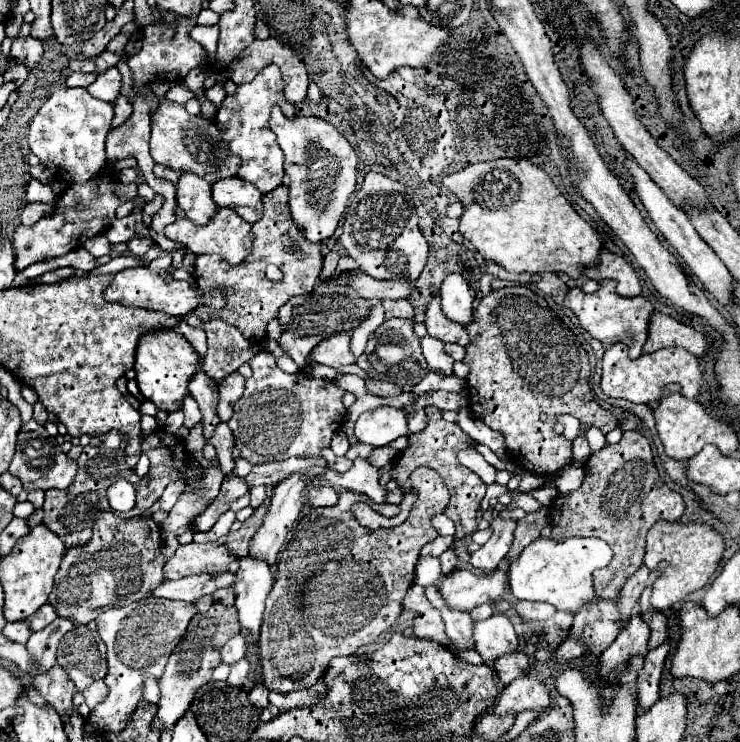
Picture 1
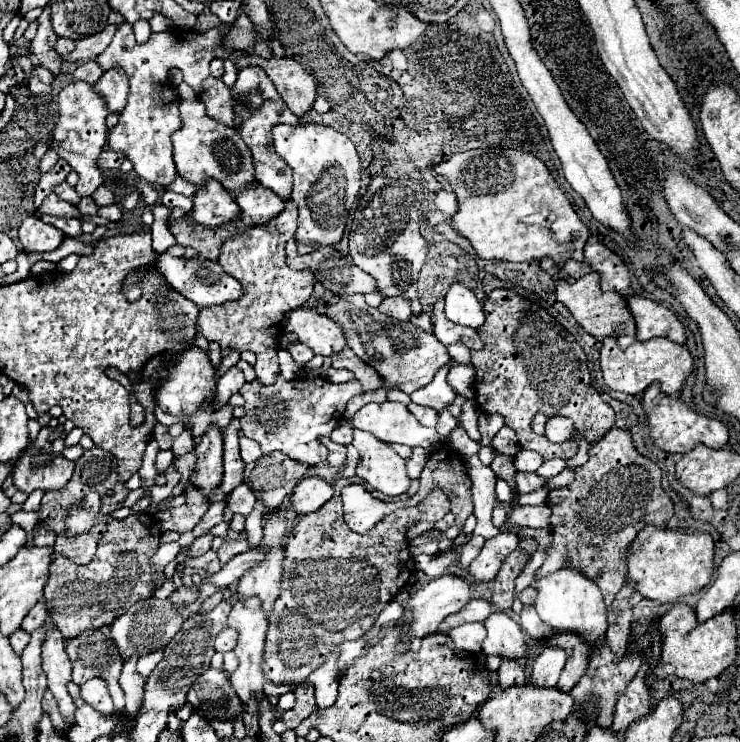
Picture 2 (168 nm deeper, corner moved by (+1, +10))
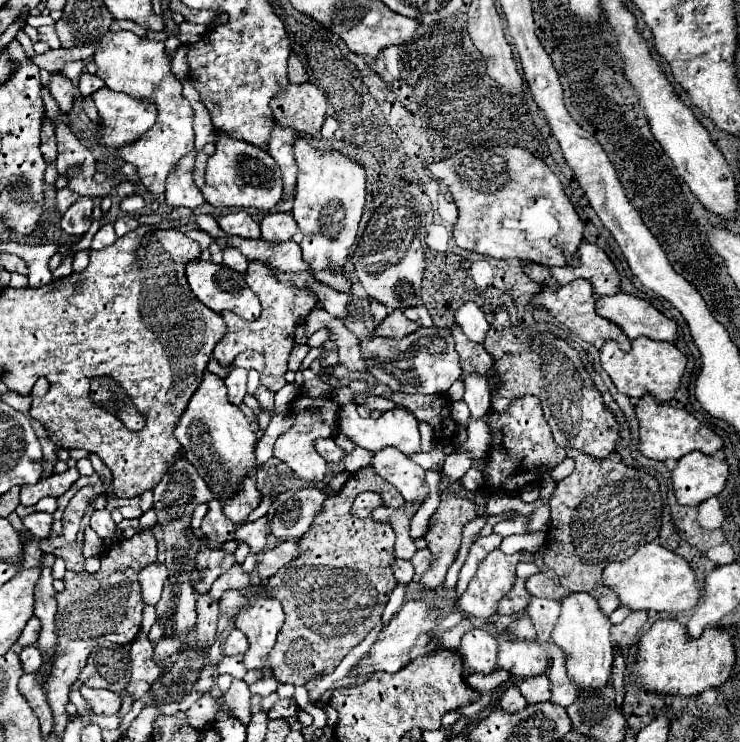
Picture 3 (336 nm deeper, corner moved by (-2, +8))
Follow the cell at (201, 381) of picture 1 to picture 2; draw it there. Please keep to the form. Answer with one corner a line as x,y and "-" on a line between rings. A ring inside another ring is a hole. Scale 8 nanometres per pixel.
216,423
208,425
194,451
198,455
198,463
190,475
190,481
208,497
210,491
222,481
222,433

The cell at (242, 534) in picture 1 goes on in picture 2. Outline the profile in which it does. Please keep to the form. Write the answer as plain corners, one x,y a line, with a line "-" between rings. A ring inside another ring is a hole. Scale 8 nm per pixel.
240,531
238,539
230,539
228,541
228,537
224,537
224,543
222,543
220,551
218,551
218,559
220,559
220,563
226,563
230,557
234,557
234,555
238,555
242,551
248,551
248,549
250,549
248,533

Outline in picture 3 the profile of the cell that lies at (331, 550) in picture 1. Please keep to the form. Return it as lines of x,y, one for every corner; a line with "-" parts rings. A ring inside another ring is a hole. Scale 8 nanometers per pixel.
371,465
353,473
335,497
325,499
311,529
301,537
301,559
263,581
265,593
279,599
285,611
285,625
269,653
277,681
305,685
325,671
335,671
341,659
381,621
389,593
397,585
391,571
395,533
389,523
379,523
373,517
355,519
351,505
361,491
379,493
385,505
392,488

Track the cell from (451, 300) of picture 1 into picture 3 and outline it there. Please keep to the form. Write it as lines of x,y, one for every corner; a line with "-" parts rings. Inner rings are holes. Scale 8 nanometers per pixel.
471,301
465,303
461,309
457,309
457,325
473,343
483,343
489,331
485,313

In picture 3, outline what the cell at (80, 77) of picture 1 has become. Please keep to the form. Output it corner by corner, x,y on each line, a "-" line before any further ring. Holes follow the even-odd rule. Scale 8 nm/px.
83,73
81,75
81,79
79,79
79,91
81,91
81,95
83,97
89,97
89,95
93,95
97,89
101,89
101,87
105,87
105,83
97,77
97,75
91,75
91,73

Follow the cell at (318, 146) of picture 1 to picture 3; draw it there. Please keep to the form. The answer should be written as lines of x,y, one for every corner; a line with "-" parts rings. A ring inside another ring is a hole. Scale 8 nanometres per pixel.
305,139
293,145
299,167
293,217
303,233
303,261
313,271
339,271
345,267
349,251
357,239
359,221
365,207
365,171
339,151
317,151

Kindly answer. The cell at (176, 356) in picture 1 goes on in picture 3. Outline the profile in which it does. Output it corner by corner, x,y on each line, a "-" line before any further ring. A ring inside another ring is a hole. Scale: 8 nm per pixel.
209,371
205,373
199,389
193,393
189,407
175,429
175,437
185,447
187,461
197,469
221,503
227,503
239,491
245,477
261,469
261,465
255,463
255,445
259,441
257,433
251,429
243,411
227,401
227,387
223,379

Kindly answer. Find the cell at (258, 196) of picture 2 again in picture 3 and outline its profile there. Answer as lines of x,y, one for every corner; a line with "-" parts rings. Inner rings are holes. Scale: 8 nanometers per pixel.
271,211
261,219
261,237
273,245
279,245
283,241
291,241
297,233
297,223
291,213
279,213

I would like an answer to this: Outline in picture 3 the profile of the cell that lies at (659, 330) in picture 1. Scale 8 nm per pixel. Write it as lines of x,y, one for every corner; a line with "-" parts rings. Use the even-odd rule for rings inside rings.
615,293
609,297
599,297
595,309
597,315
617,323
629,339
637,339
641,335
669,343
675,343
677,339
677,325
659,313
651,303
635,295

